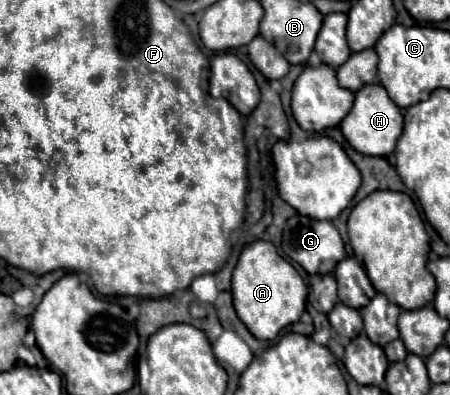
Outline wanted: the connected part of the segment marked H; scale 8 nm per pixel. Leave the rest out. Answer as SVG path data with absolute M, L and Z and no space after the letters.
M378 83L364 85L362 89L356 91L354 107L340 123L344 137L358 153L368 153L368 155L376 155L376 157L386 157L394 151L396 141L402 135L402 127L404 127L404 117L402 117L400 107L388 97L386 89Z

